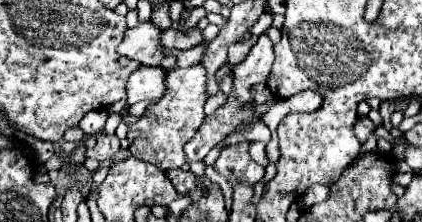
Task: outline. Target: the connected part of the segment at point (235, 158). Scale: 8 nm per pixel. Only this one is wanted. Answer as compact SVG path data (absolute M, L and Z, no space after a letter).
M241 142L241 144L225 148L215 160L213 168L219 174L223 174L229 182L239 180L247 184L257 184L265 174L265 168L261 168L257 162L251 160L249 142Z

